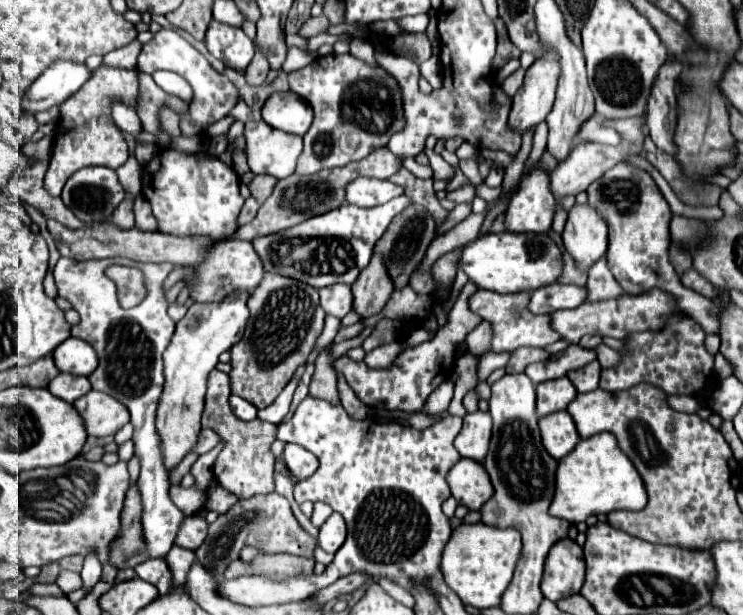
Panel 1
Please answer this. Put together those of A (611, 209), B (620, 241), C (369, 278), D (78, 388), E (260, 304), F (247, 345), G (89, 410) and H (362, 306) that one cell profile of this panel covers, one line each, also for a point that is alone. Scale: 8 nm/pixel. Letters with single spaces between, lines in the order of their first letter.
A B
C H
D
E F
G

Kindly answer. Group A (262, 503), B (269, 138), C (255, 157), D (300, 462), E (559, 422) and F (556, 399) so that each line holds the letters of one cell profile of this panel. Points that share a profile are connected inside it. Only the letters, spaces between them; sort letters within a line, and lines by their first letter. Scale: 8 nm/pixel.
A
B C
D
E
F

